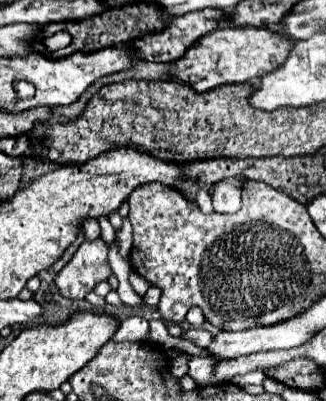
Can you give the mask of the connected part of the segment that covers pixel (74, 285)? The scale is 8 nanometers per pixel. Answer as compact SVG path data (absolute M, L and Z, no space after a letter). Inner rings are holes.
M101 238L83 242L71 262L57 274L55 284L65 298L85 298L97 282L111 274L107 262L107 248Z

